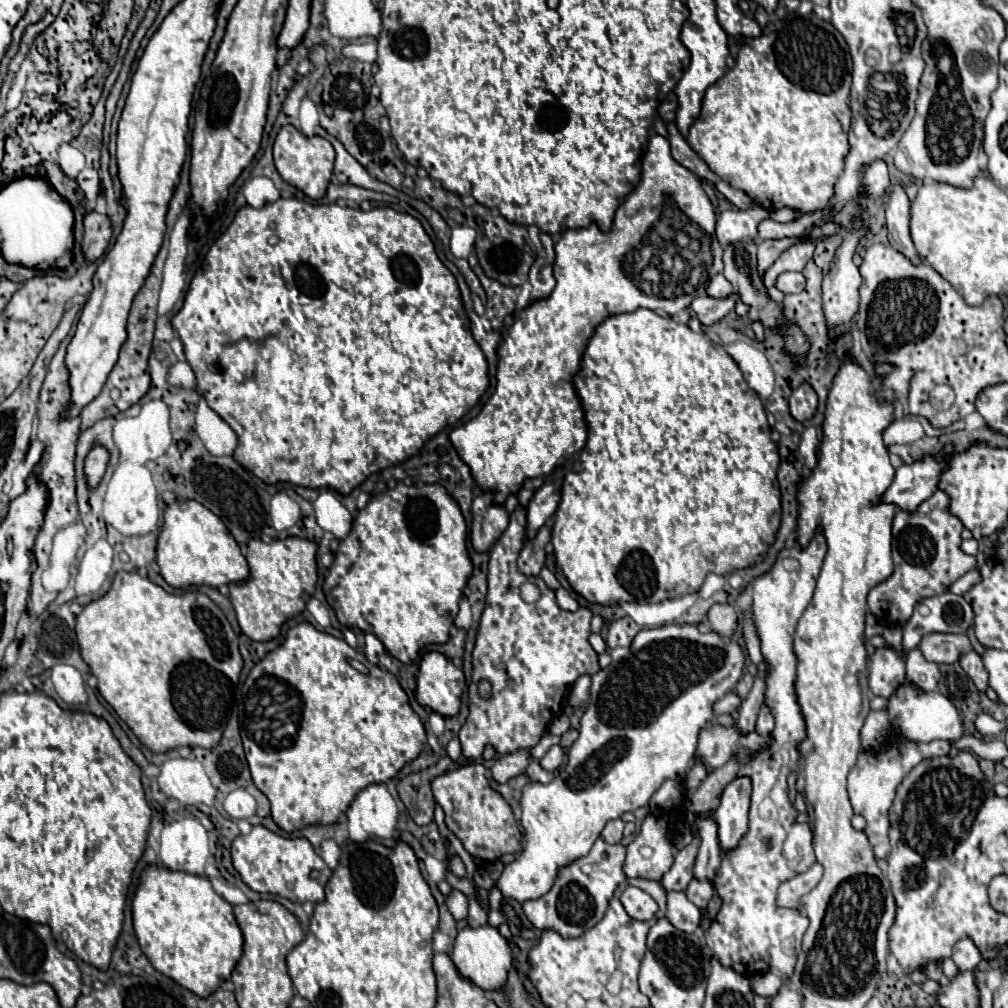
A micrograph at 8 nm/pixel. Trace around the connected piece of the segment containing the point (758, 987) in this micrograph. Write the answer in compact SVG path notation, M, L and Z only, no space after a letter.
M767 972L767 974L755 974L751 978L751 988L753 988L755 994L771 998L771 996L775 996L779 992L781 978L775 976L775 974L771 974L771 972Z

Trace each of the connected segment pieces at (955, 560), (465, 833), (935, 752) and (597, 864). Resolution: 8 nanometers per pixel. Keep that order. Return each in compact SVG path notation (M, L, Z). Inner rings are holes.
M937 490L935 496L927 498L913 512L897 510L893 520L893 562L895 572L887 582L881 582L869 592L869 610L895 626L903 626L919 600L929 596L939 596L949 590L949 586L961 578L965 572L977 568L975 556L961 550L961 530L963 524L949 510L951 498Z
M469 762L461 768L449 770L433 780L433 796L445 812L447 828L463 842L473 858L481 858L481 866L497 862L503 854L517 854L523 846L523 830L511 812L507 800L489 786L487 770L481 764Z
M893 740L887 746L887 752L861 752L855 768L849 772L849 800L853 806L855 814L861 814L867 820L865 834L873 846L873 852L877 858L887 858L889 852L889 840L887 840L887 830L889 830L889 808L891 800L895 798L895 788L901 784L903 776L911 772L915 764L927 758L935 756L945 756L949 754L949 742L945 740L933 740L927 744L921 742L905 742L905 740Z
M597 838L587 856L577 858L571 864L559 868L557 878L545 896L523 902L525 916L539 930L555 928L561 936L567 936L567 938L581 936L583 932L587 932L587 928L593 928L605 916L609 898L613 896L617 884L621 884L627 878L623 872L623 862L625 862L623 844L611 846L603 838ZM583 864L591 864L593 868L591 874L581 872Z

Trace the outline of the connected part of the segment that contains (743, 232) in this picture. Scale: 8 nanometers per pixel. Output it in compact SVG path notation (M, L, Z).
M751 206L747 210L727 210L717 218L717 238L721 246L733 242L755 242L757 226L761 220L769 218L769 212L761 206Z

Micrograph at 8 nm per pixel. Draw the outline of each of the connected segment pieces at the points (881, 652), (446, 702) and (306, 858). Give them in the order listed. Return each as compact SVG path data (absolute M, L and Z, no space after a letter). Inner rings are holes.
M889 646L875 650L869 658L869 688L875 696L889 698L891 692L905 680L905 662Z
M425 654L417 676L417 702L441 716L455 716L461 708L465 674L443 654Z
M253 826L251 834L237 836L231 846L231 858L233 866L239 872L241 880L255 892L269 892L283 898L289 898L291 902L321 902L325 898L325 884L331 878L331 868L323 862L319 854L315 854L313 846L307 838L283 838L265 826ZM311 870L319 870L319 880L309 878Z

